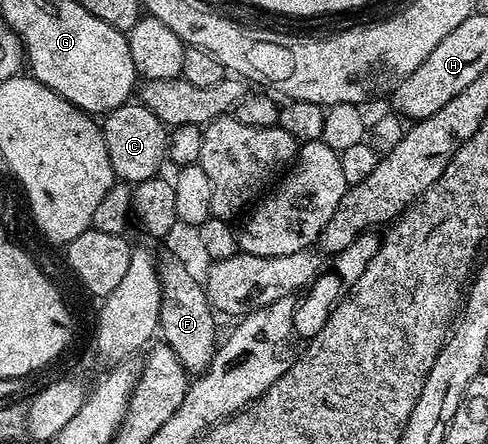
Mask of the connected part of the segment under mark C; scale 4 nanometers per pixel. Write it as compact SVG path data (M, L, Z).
M139 102L121 104L115 110L104 113L101 124L103 142L107 144L107 158L111 158L111 170L118 181L130 186L152 180L167 160L169 132L167 126L155 114Z

